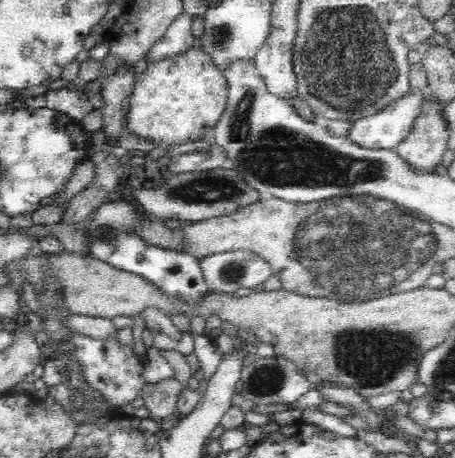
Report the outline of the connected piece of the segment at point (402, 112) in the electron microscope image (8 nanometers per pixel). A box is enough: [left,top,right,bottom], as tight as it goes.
[346,93,423,150]

